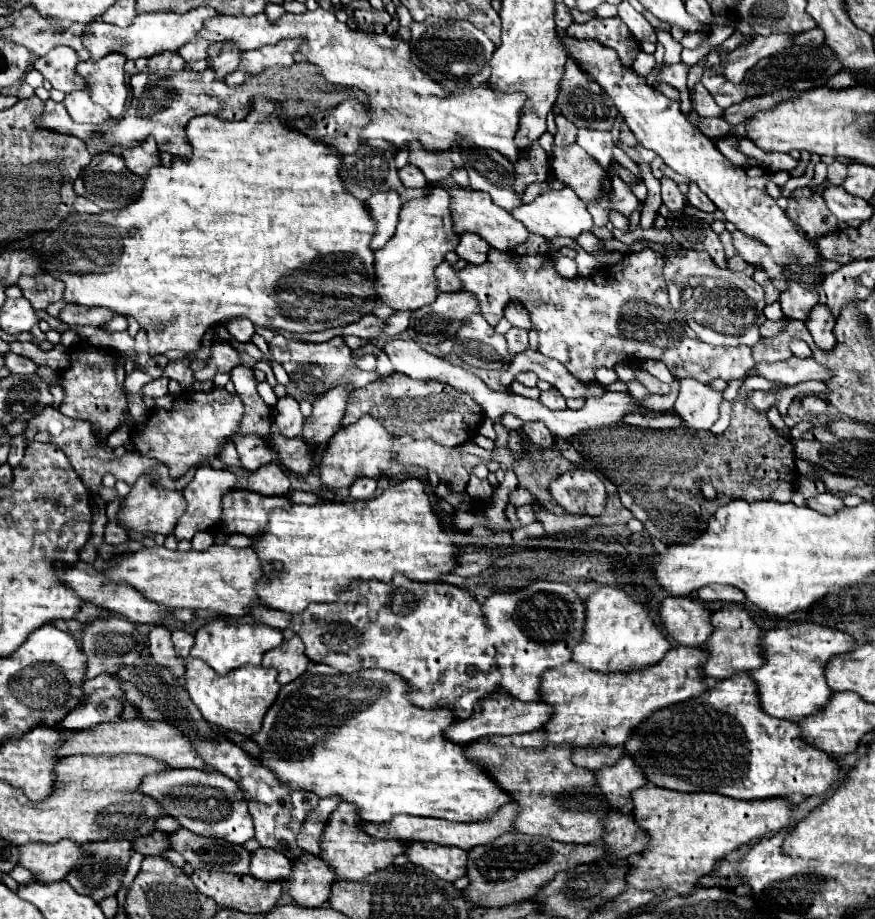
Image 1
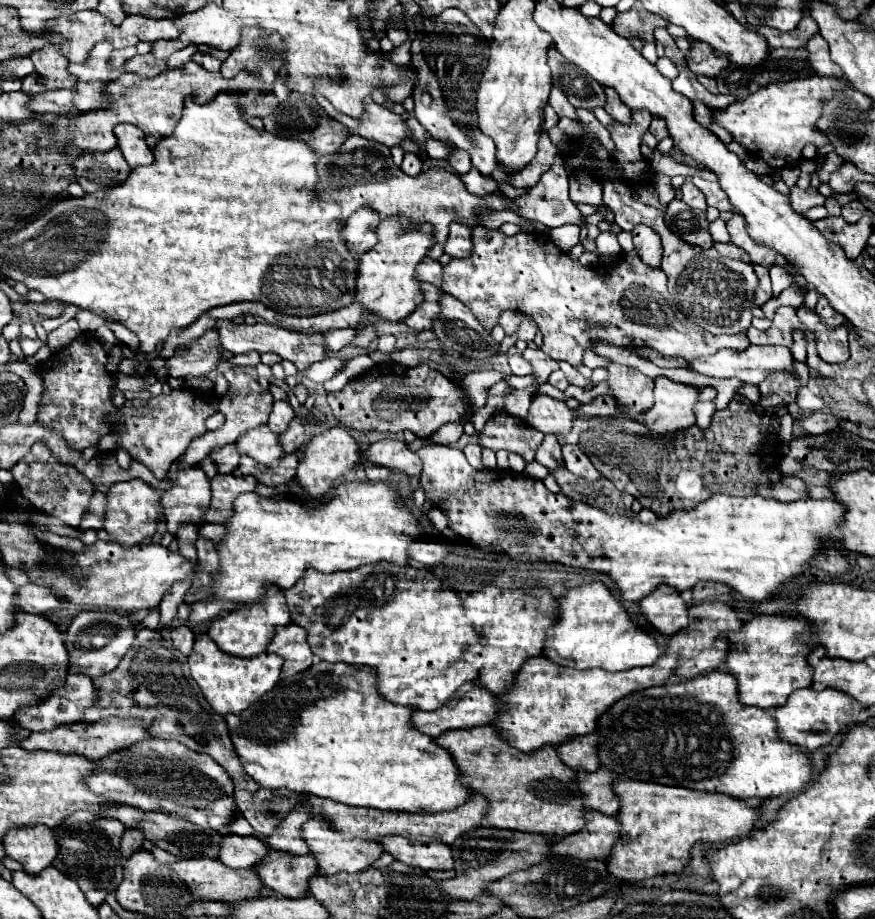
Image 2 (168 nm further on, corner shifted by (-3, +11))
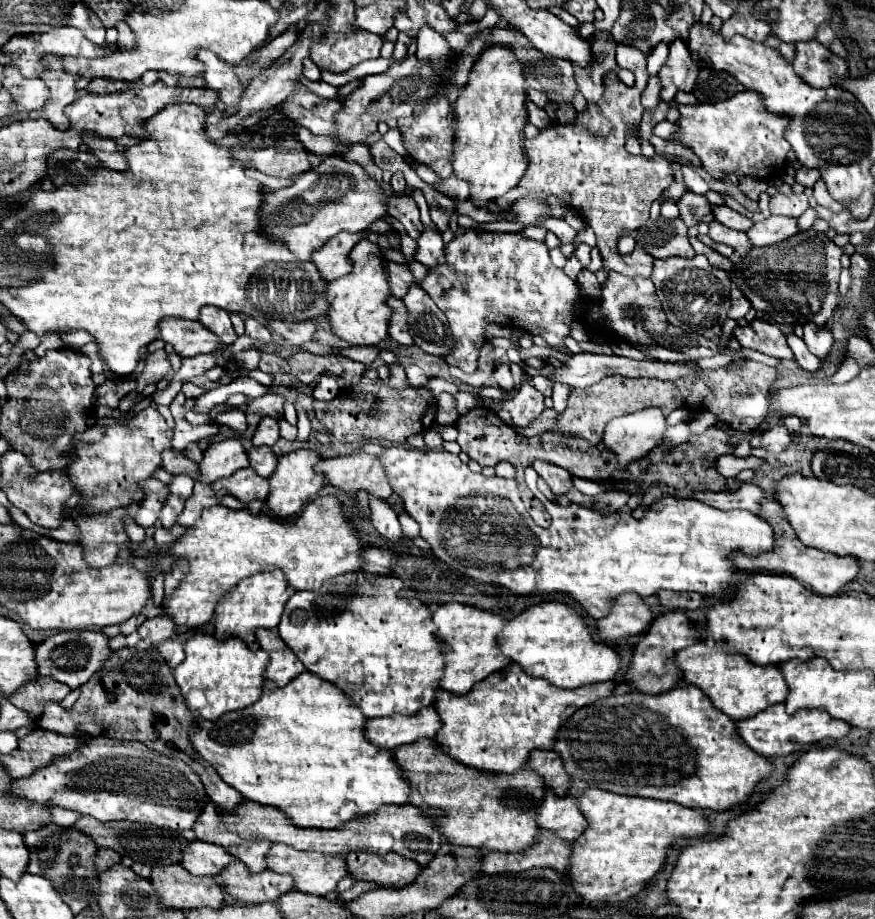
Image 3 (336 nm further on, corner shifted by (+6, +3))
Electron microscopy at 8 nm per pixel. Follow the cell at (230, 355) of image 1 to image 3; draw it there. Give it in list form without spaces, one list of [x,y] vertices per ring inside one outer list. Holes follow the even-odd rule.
[[[157,351],[157,353],[151,353],[145,357],[145,375],[153,383],[161,381],[169,373],[171,373],[171,363],[169,363],[167,351]]]

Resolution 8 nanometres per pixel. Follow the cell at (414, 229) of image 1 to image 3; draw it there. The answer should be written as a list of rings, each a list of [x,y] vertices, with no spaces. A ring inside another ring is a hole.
[[[361,239],[355,245],[355,251],[351,251],[351,257],[355,259],[355,267],[351,273],[347,273],[343,279],[337,279],[335,283],[329,283],[327,295],[331,301],[331,311],[327,313],[333,331],[353,343],[353,345],[375,345],[383,339],[387,339],[389,321],[393,315],[393,309],[387,305],[387,299],[391,297],[389,277],[381,249],[377,243],[369,239]]]

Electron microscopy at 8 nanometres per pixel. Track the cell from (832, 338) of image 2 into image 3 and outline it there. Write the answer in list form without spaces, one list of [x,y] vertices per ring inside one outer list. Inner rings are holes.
[[[789,333],[789,335],[787,335],[787,341],[789,341],[789,347],[791,347],[793,353],[795,353],[795,361],[797,361],[805,371],[817,371],[817,369],[821,369],[823,365],[829,363],[827,359],[815,357],[815,355],[807,349],[805,341],[803,341],[801,337],[797,337],[795,333]]]

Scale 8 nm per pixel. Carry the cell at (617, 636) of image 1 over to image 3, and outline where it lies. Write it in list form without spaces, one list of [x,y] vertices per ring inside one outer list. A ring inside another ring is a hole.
[[[541,601],[521,611],[499,633],[499,647],[513,663],[521,665],[527,675],[543,677],[563,689],[611,681],[621,671],[621,655],[607,643],[597,641],[595,631],[579,611],[563,601]]]

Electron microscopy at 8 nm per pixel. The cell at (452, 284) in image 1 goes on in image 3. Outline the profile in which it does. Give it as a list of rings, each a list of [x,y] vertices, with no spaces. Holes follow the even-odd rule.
[[[389,261],[387,263],[387,275],[391,279],[391,293],[395,297],[407,295],[409,287],[417,283],[415,277],[413,277],[413,273],[411,273],[411,269],[409,269],[409,265],[399,265],[399,263]]]

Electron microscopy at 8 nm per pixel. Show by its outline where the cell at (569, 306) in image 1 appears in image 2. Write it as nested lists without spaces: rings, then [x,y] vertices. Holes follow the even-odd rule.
[[[476,227],[476,231],[472,231],[472,243],[474,247],[470,257],[452,259],[448,265],[444,265],[442,289],[460,299],[476,315],[476,319],[480,319],[486,331],[492,331],[496,327],[498,315],[504,309],[530,315],[544,335],[544,343],[540,349],[556,361],[568,361],[570,365],[578,367],[582,363],[584,349],[590,349],[592,339],[604,339],[620,347],[652,347],[662,355],[676,355],[684,359],[714,355],[720,349],[744,351],[744,347],[750,345],[744,333],[712,335],[684,319],[684,315],[680,315],[680,311],[676,311],[676,307],[672,307],[672,301],[668,299],[664,271],[646,267],[634,251],[622,255],[616,267],[588,269],[574,261],[568,253],[552,247],[552,241],[544,233],[516,233],[508,237],[500,231]]]

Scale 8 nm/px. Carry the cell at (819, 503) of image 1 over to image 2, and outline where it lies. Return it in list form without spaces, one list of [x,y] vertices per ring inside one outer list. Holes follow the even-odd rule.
[[[782,477],[778,483],[766,485],[760,483],[756,487],[756,493],[766,497],[766,499],[776,499],[776,501],[796,501],[796,499],[806,499],[806,483],[800,481],[798,477]]]

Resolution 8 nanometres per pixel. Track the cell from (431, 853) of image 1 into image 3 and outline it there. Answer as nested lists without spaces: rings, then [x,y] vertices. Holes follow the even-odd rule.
[[[351,853],[345,855],[345,861],[355,879],[379,881],[381,885],[395,889],[413,883],[421,873],[421,867],[415,861],[397,853],[387,853],[383,857],[373,853]]]

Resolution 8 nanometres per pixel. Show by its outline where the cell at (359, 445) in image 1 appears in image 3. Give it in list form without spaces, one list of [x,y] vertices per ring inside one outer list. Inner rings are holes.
[[[301,447],[301,449],[295,449],[283,457],[279,457],[279,463],[277,463],[277,469],[275,473],[269,477],[269,497],[267,497],[267,505],[269,505],[269,511],[271,515],[275,517],[291,517],[291,515],[297,515],[301,513],[301,509],[307,505],[307,501],[311,497],[315,497],[327,483],[325,475],[323,473],[317,473],[315,471],[315,465],[321,461],[321,455],[315,453],[313,449],[307,449],[307,447]]]

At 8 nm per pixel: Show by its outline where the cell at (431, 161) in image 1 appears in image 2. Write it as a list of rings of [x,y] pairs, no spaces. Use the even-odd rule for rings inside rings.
[[[368,99],[368,103],[364,103],[364,115],[360,115],[360,119],[358,119],[358,127],[348,129],[348,133],[382,143],[386,147],[398,145],[400,139],[404,139],[408,133],[412,133],[414,141],[420,147],[424,147],[428,131],[414,117],[410,117],[408,121],[402,121],[400,115],[396,115],[396,113],[388,111],[386,107],[374,103],[372,99]]]

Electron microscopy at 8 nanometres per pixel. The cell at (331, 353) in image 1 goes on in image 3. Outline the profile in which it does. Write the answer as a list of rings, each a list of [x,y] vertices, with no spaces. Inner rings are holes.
[[[163,319],[159,339],[171,343],[181,357],[213,353],[221,347],[219,337],[213,331],[191,319]]]

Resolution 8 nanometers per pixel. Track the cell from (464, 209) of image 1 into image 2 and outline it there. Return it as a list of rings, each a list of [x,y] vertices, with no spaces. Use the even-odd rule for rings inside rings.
[[[348,137],[340,151],[332,155],[322,155],[318,159],[318,183],[316,183],[316,197],[320,199],[336,199],[342,207],[340,223],[356,211],[356,207],[368,205],[372,207],[382,219],[398,217],[402,229],[418,229],[424,223],[432,225],[432,235],[436,235],[438,243],[448,239],[448,225],[452,221],[460,221],[464,225],[474,225],[472,209],[476,205],[486,207],[484,199],[466,191],[464,183],[460,181],[458,173],[454,171],[422,171],[416,177],[408,177],[400,167],[396,167],[390,159],[390,149],[386,145],[378,145],[368,139]]]

